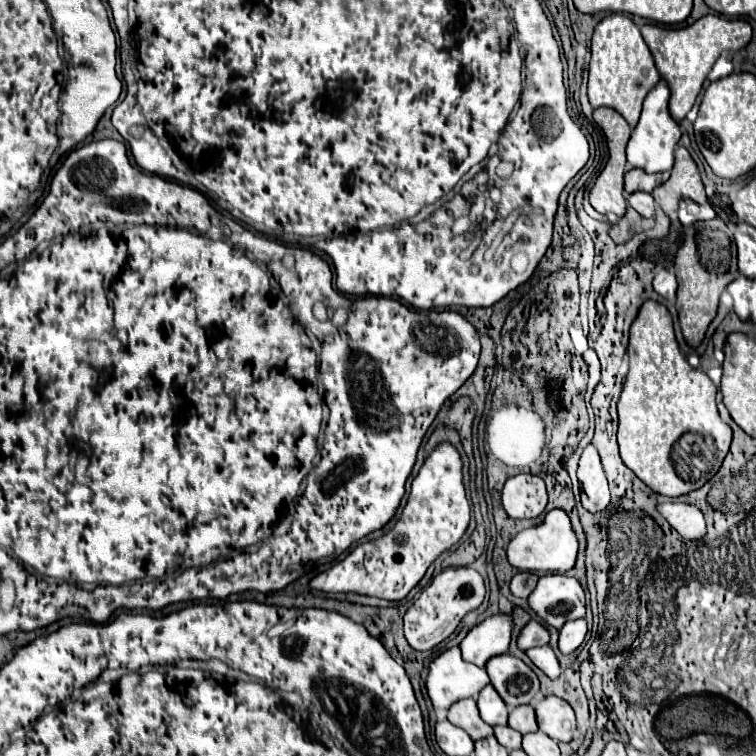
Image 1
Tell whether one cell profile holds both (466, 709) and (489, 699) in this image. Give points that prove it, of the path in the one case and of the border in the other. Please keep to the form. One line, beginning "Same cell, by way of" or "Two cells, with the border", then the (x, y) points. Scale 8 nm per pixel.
Two cells, with the border (477, 700), (478, 709), (480, 710), (480, 715), (482, 716), (482, 719), (486, 723), (488, 723), (488, 725), (491, 725), (493, 728)

